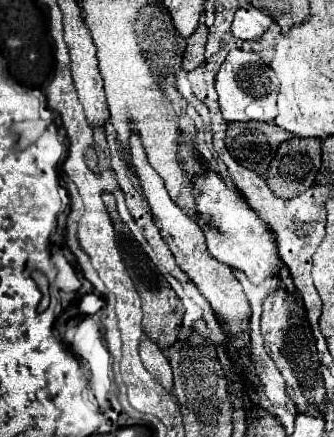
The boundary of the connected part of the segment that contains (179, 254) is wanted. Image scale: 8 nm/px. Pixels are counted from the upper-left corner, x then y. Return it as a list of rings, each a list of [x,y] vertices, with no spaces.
[[[130,125],[130,161],[128,165],[134,169],[136,173],[136,179],[138,179],[138,185],[142,189],[142,195],[146,197],[150,209],[152,209],[152,215],[154,215],[154,223],[164,239],[164,243],[168,245],[168,249],[172,251],[178,267],[190,277],[190,281],[198,287],[198,291],[202,293],[202,297],[210,303],[210,307],[214,309],[216,317],[228,327],[228,333],[232,337],[240,337],[244,341],[244,347],[250,351],[250,303],[246,299],[246,293],[240,285],[240,281],[234,277],[232,269],[210,259],[210,253],[206,249],[206,241],[204,241],[204,235],[200,231],[200,227],[196,225],[196,221],[186,215],[168,195],[168,191],[164,189],[164,181],[160,179],[160,175],[150,167],[150,163],[146,161],[146,153],[144,153],[144,147],[140,143],[140,137],[138,133],[134,131],[134,127]]]

